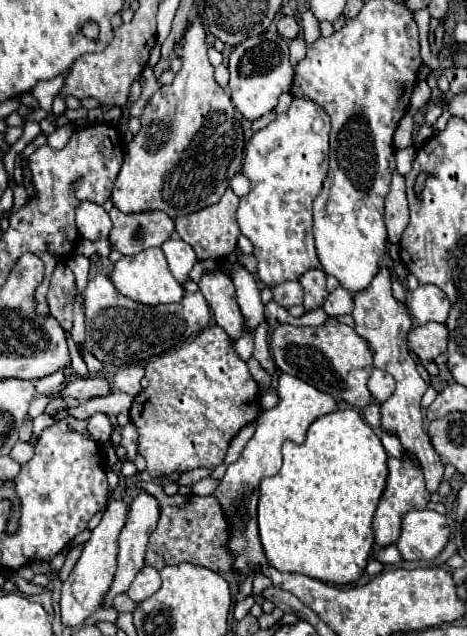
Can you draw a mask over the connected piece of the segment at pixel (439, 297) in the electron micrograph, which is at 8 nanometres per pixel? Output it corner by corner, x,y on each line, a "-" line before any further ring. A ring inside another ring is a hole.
425,284
425,286
419,286
417,290
411,292
409,308
411,308
411,314
415,316
419,326
423,326
427,322
445,324
451,304
439,286

